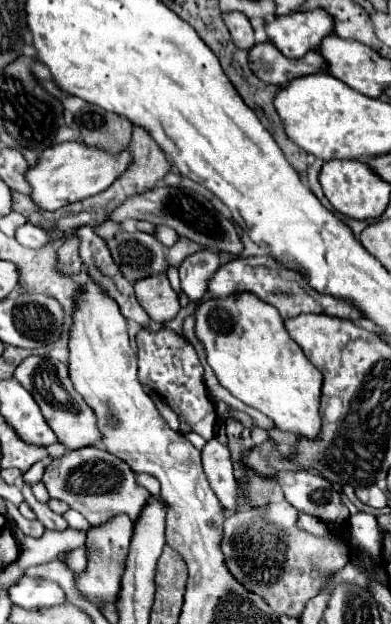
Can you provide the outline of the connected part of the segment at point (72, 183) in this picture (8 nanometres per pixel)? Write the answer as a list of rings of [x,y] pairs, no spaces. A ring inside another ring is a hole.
[[[69,141],[47,147],[41,153],[39,161],[25,171],[25,181],[31,185],[31,201],[37,207],[45,211],[57,211],[63,205],[93,197],[95,193],[107,189],[115,181],[115,177],[119,177],[123,169],[127,169],[129,163],[131,163],[129,151],[123,151],[119,157],[111,157],[101,149]]]

